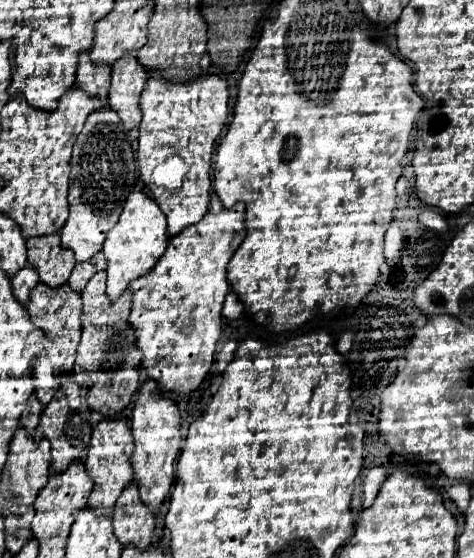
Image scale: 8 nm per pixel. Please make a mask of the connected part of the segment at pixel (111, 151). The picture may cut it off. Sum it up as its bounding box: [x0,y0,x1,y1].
[60,107,136,261]

